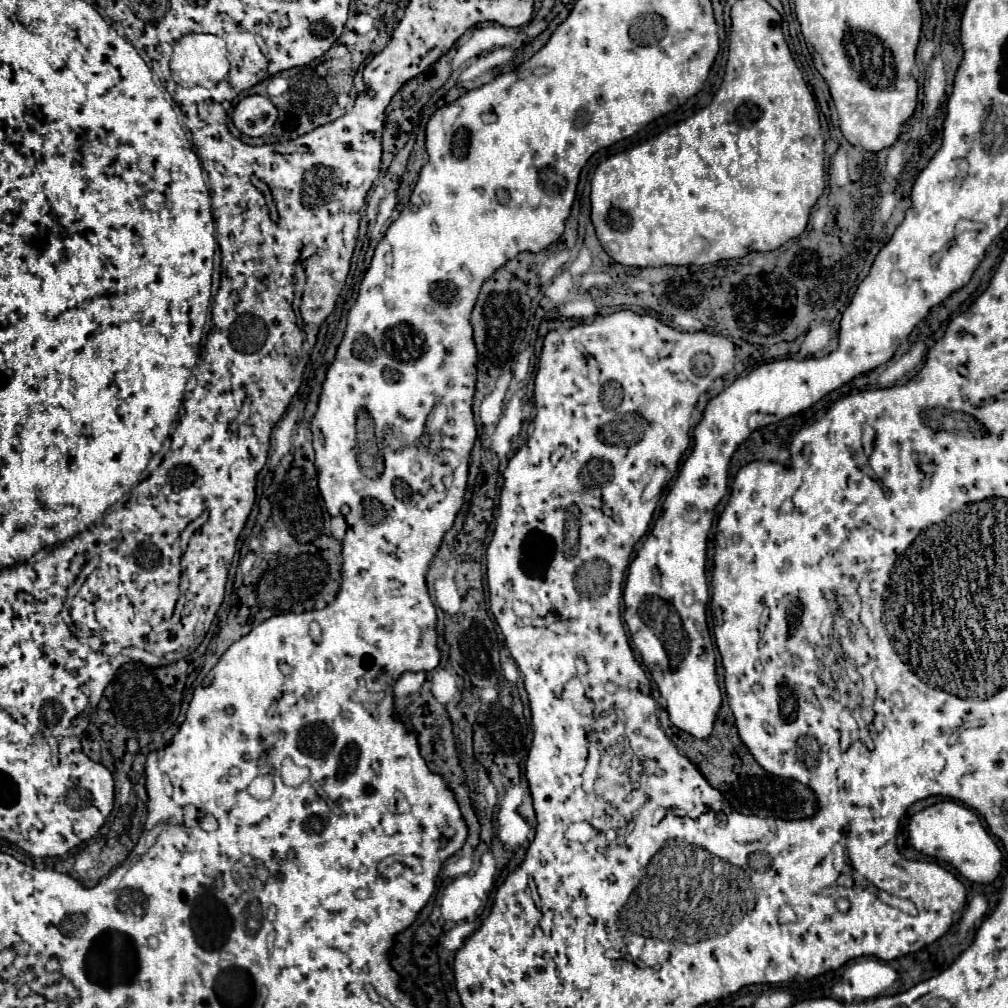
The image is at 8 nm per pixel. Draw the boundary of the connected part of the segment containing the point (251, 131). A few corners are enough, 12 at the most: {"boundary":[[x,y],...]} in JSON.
{"boundary":[[246,96],[232,120],[246,136],[264,136],[278,120],[268,96]]}

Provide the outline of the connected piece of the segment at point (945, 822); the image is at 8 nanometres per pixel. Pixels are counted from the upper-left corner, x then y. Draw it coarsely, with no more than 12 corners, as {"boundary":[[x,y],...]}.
{"boundary":[[944,800],[910,818],[918,852],[990,884],[1002,852],[980,818]]}

